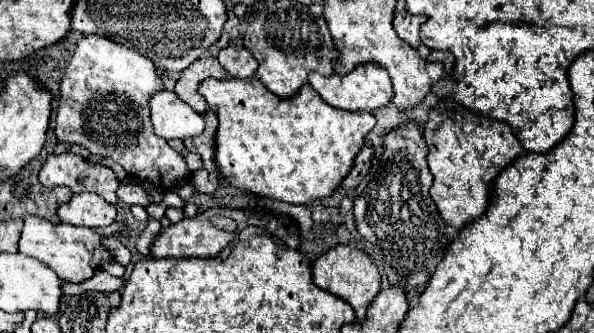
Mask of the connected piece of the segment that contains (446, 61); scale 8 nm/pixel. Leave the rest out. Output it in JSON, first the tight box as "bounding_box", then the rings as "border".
{"bounding_box":[427,51,455,75],"border":[[[431,51],[431,55],[427,57],[427,61],[429,61],[429,63],[439,61],[439,63],[443,63],[443,65],[445,65],[447,75],[451,75],[451,73],[453,73],[453,67],[455,67],[455,57],[453,57],[453,53],[449,53],[449,51]]]}

